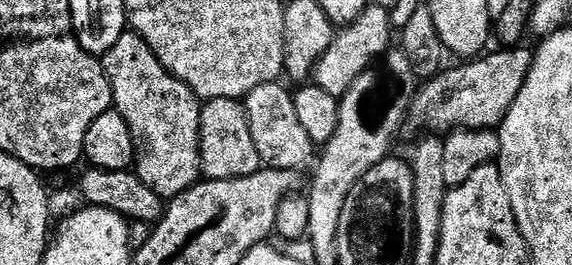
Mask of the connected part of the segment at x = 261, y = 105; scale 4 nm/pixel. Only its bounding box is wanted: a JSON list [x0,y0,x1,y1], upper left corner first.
[242,81,314,171]

